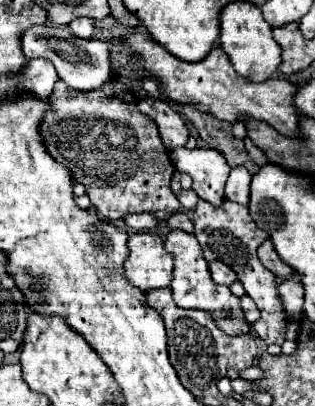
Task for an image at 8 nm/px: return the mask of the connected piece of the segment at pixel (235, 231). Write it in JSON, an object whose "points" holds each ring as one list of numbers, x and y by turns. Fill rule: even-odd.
{"points":[[199,199,195,211,193,211,193,223,195,223,195,237,199,239,199,245,203,247,203,255,207,261,223,261,227,263,235,273,239,283,245,287,247,295,255,301,257,309,261,311,261,319,257,319,251,327,255,331,255,335,259,339,263,339,263,343,275,343,275,345,283,345,285,341,285,333,287,333,287,313,283,309,283,303,277,295,277,277,261,265,259,257,257,257,257,247,269,239,269,233,259,229,251,215,249,209,239,205,239,203,231,203,225,201,221,207,213,207,211,203]]}

